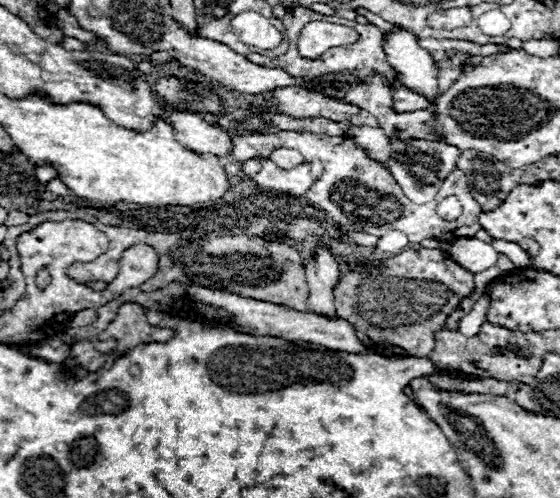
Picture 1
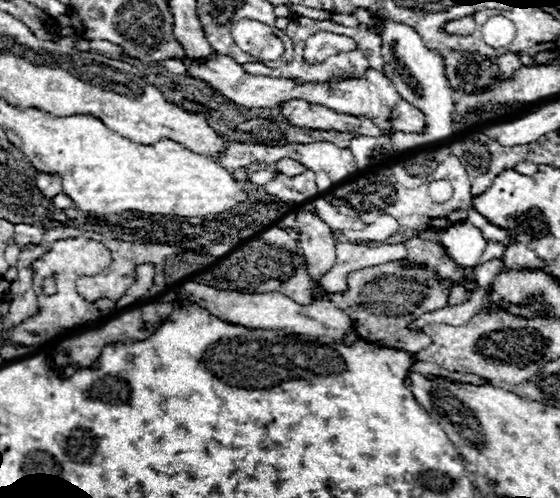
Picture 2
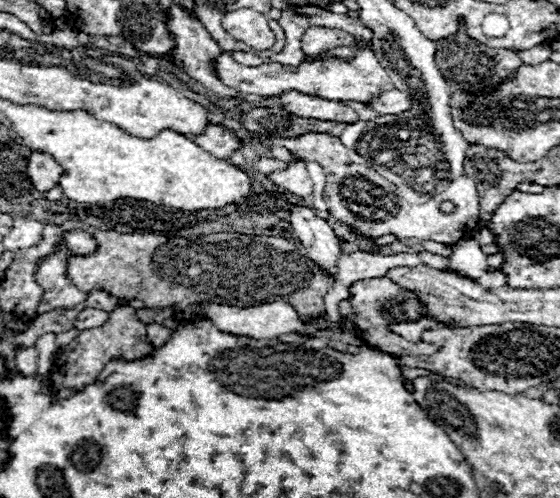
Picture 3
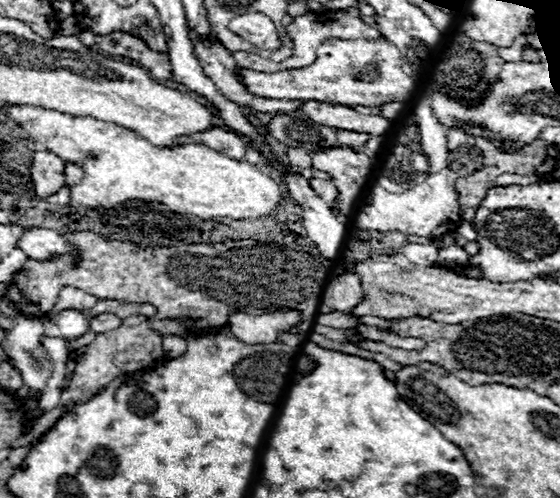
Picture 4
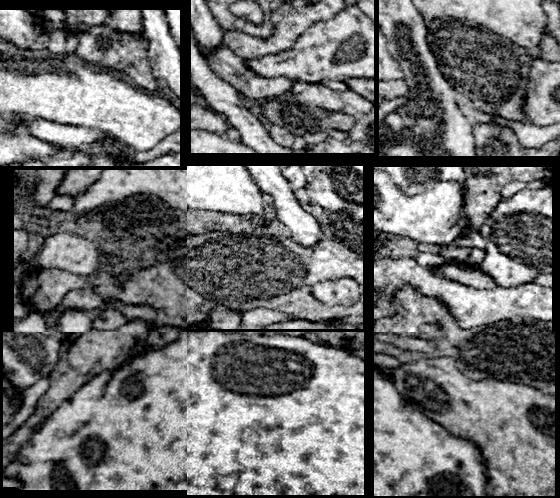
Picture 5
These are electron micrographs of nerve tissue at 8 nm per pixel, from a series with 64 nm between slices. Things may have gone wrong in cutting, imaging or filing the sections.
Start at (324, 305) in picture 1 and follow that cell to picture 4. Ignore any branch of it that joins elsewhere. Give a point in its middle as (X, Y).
(332, 238)

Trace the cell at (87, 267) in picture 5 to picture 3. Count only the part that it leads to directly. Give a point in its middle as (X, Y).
(26, 231)

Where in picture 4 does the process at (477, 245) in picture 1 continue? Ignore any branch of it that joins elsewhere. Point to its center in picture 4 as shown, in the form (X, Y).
(452, 256)

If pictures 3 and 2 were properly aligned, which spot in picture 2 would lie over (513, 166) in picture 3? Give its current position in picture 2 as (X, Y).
(504, 147)

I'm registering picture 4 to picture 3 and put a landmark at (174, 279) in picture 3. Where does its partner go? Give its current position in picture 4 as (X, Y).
(188, 284)

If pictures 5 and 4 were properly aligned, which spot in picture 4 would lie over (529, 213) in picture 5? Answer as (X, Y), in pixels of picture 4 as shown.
(521, 206)

